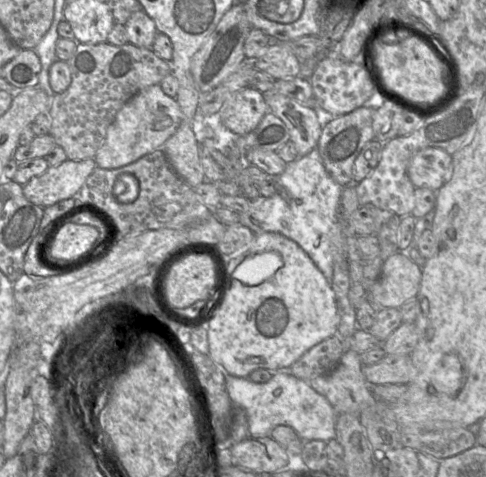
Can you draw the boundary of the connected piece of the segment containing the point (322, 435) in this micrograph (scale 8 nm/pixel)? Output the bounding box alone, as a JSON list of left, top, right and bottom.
[226,373,337,442]

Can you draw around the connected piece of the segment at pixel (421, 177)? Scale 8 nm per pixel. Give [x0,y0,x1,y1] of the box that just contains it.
[408,147,452,190]

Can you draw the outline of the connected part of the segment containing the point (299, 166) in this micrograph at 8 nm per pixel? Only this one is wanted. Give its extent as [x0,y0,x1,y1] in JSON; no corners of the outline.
[240,148,344,282]

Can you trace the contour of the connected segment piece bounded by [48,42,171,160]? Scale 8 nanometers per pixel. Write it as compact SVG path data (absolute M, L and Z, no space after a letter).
M108 42L78 43L67 63L71 72L71 84L64 92L55 94L51 98L48 112L51 119L50 135L54 138L56 145L62 147L67 158L71 160L94 158L109 125L122 106L139 91L159 84L165 76L171 73L171 64L159 58L153 49L141 48L130 42L121 46Z

